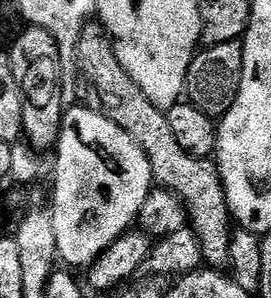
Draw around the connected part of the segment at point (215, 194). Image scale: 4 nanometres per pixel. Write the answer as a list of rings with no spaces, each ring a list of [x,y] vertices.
[[[91,21],[82,31],[76,49],[77,70],[82,70],[86,78],[86,87],[90,90],[93,106],[106,115],[120,129],[124,129],[144,149],[154,174],[154,183],[161,190],[177,195],[186,209],[188,226],[196,233],[202,250],[202,262],[207,268],[222,269],[231,262],[230,238],[232,234],[232,216],[230,206],[226,203],[226,190],[222,188],[222,174],[213,158],[198,158],[190,155],[180,147],[176,136],[172,133],[167,112],[161,107],[152,105],[128,77],[124,65],[120,65],[120,57],[116,57],[114,44],[101,22]]]

